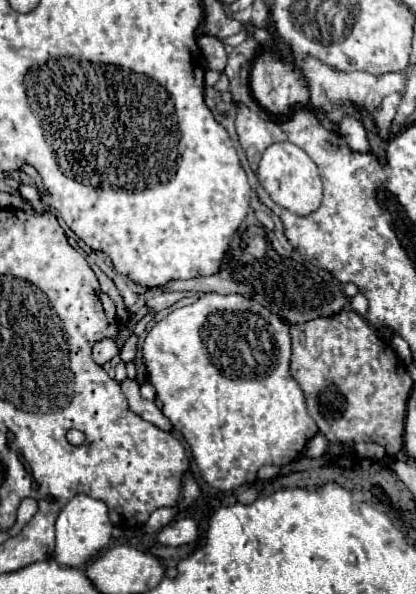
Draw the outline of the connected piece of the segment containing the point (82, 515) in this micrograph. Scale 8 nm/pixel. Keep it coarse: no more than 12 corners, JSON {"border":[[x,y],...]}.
{"border":[[76,495],[56,521],[54,561],[84,567],[108,547],[104,501]]}

